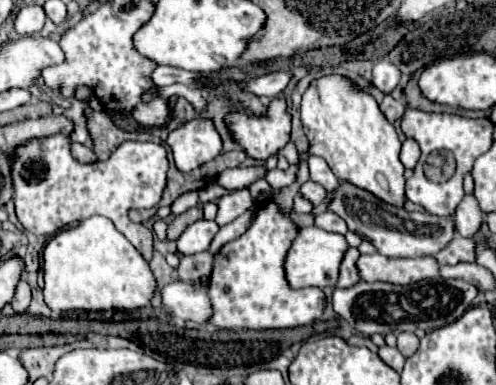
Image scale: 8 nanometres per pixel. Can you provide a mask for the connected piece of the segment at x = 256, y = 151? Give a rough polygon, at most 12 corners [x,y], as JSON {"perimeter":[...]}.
{"perimeter":[[282,97],[264,115],[224,117],[232,139],[266,161],[288,143],[292,115]]}

